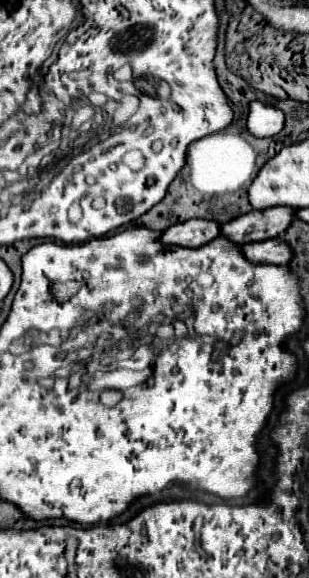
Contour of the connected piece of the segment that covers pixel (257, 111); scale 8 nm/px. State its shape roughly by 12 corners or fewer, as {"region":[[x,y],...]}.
{"region":[[253,101],[247,129],[273,137],[285,127],[279,107]]}

